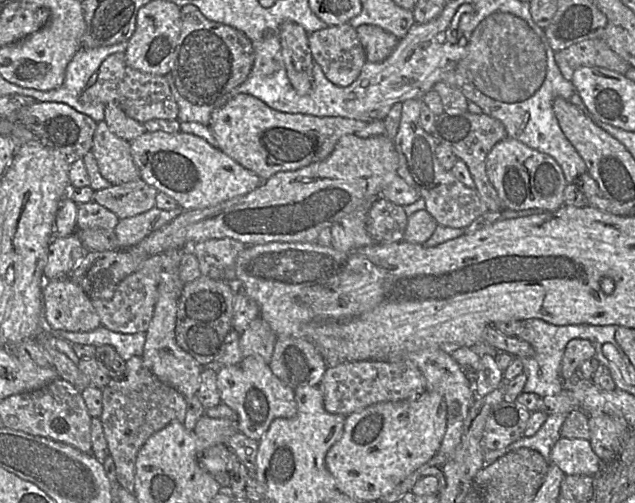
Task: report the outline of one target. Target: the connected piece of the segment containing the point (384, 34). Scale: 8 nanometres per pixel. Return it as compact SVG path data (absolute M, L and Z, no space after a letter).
M362 25L356 28L366 60L378 63L388 58L400 41L396 36L375 25Z

